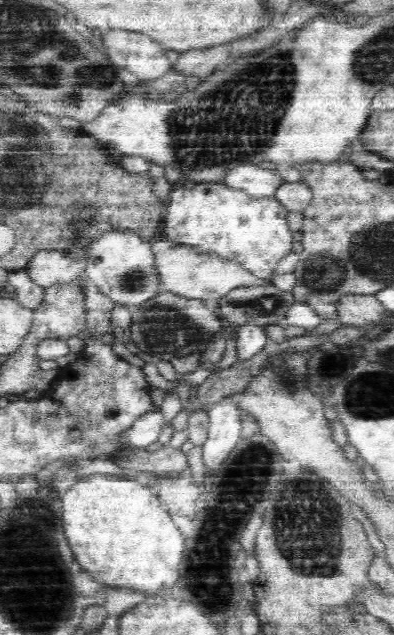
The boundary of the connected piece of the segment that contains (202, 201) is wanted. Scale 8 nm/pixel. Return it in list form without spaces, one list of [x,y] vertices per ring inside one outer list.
[[[201,182],[192,189],[175,189],[166,203],[163,239],[191,246],[199,254],[215,254],[235,262],[255,277],[267,279],[292,250],[294,238],[286,219],[288,209],[274,196],[255,198],[221,183]]]

